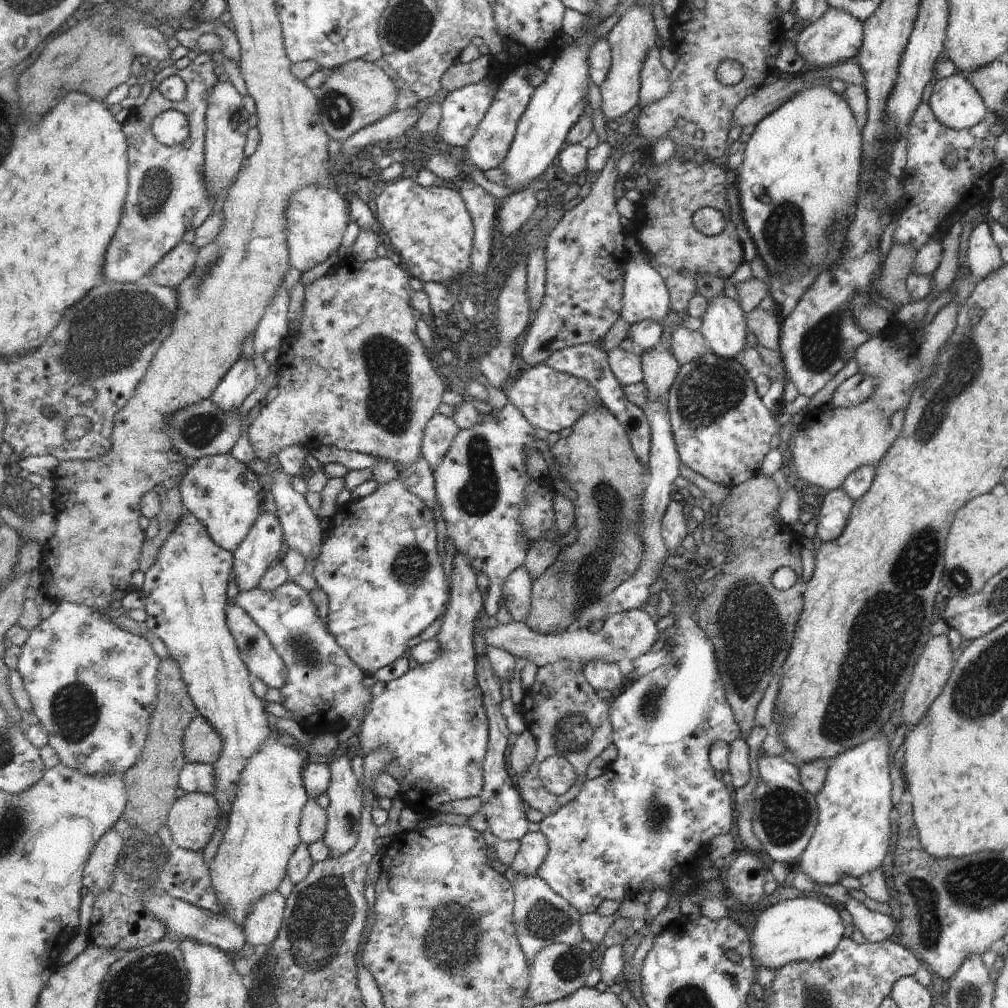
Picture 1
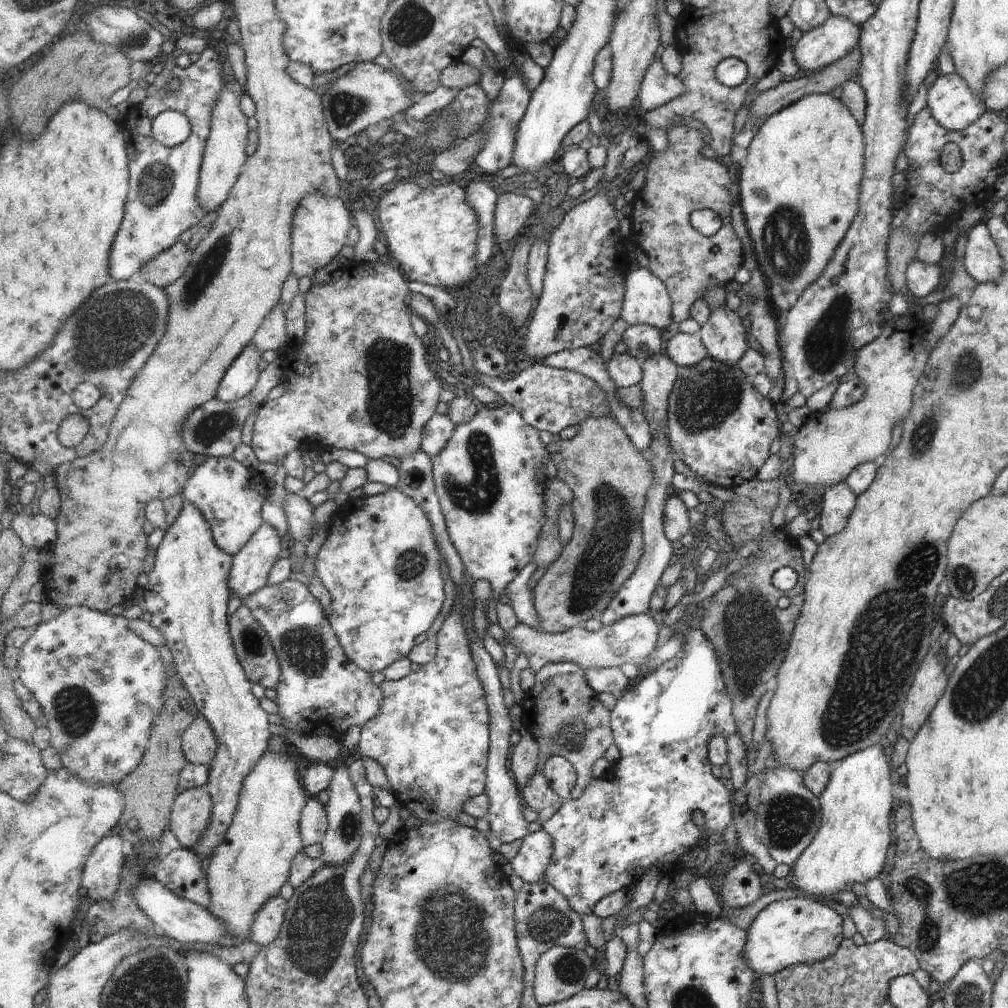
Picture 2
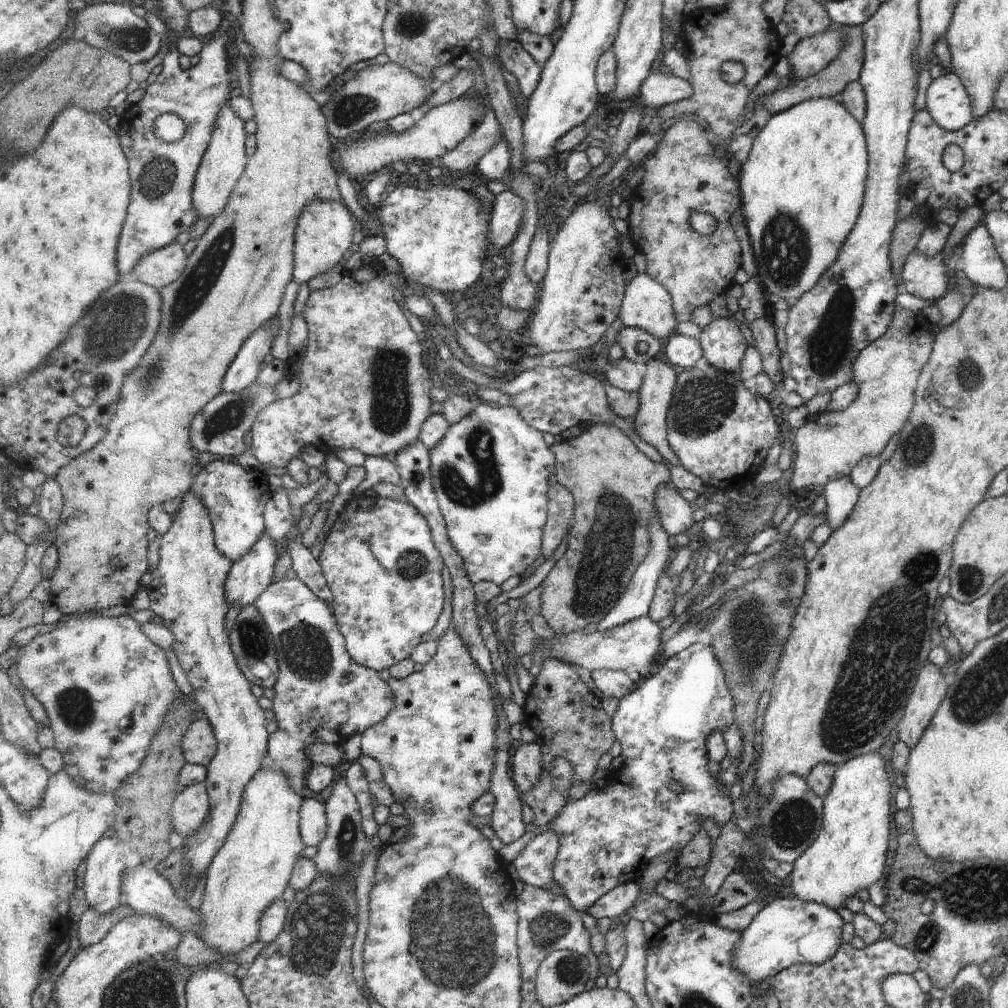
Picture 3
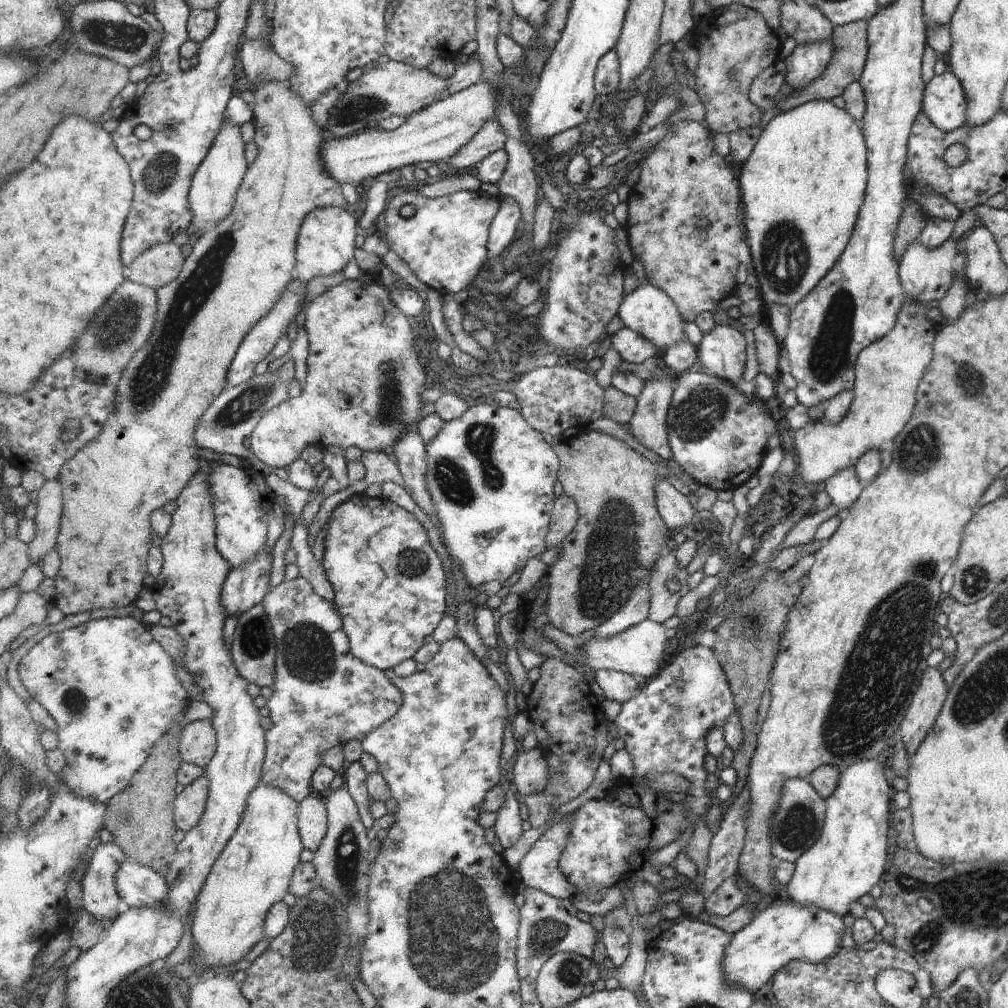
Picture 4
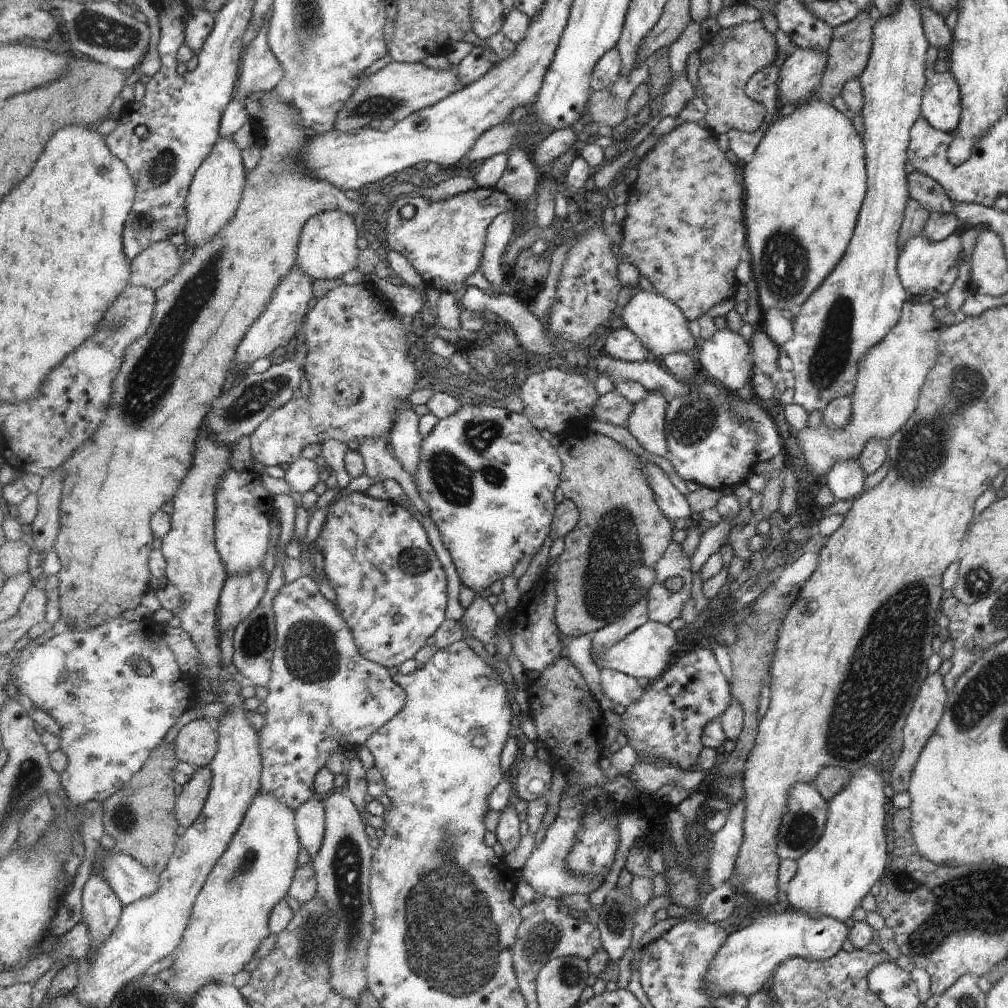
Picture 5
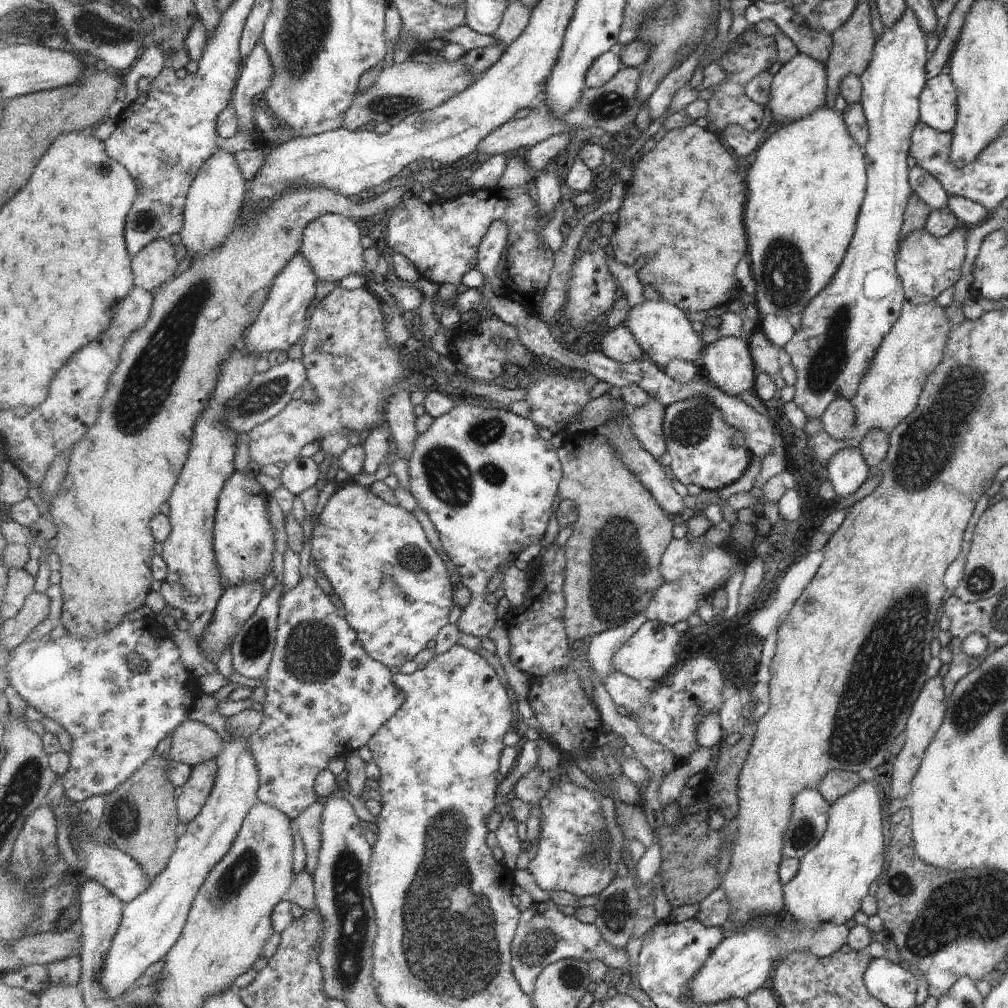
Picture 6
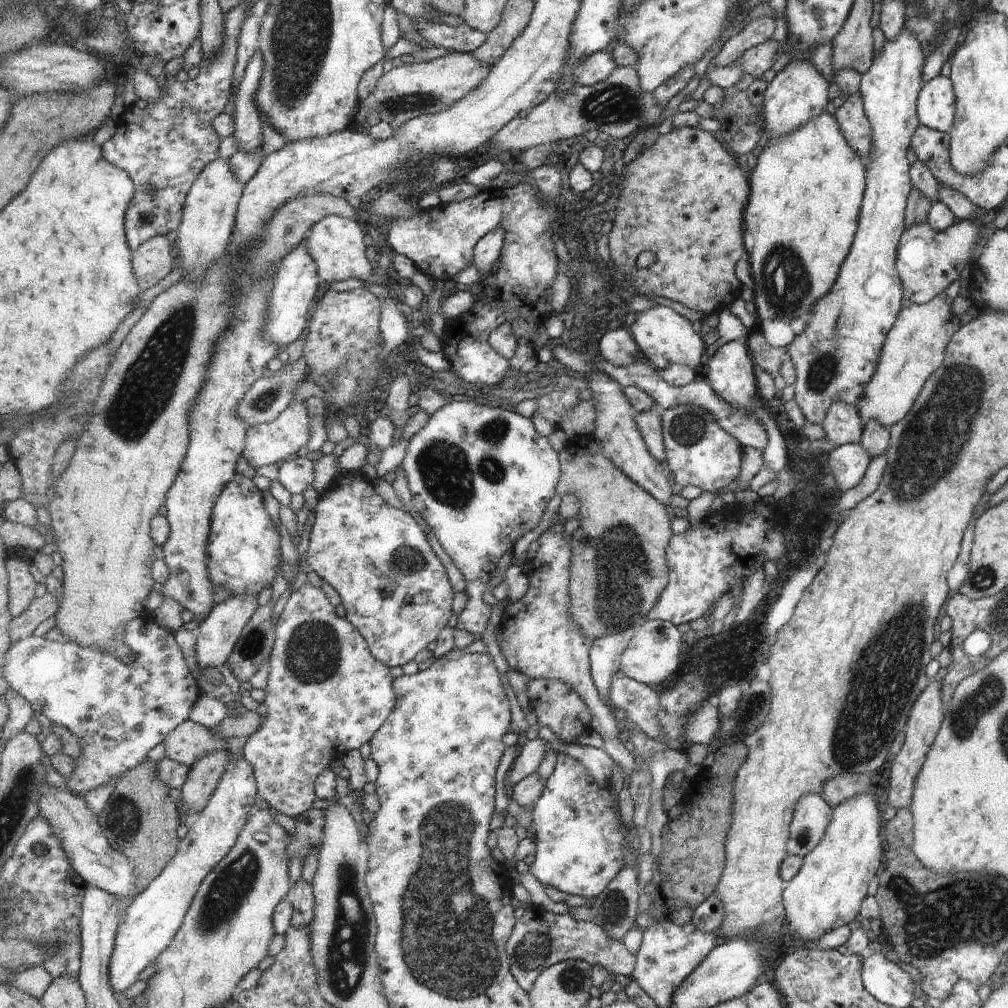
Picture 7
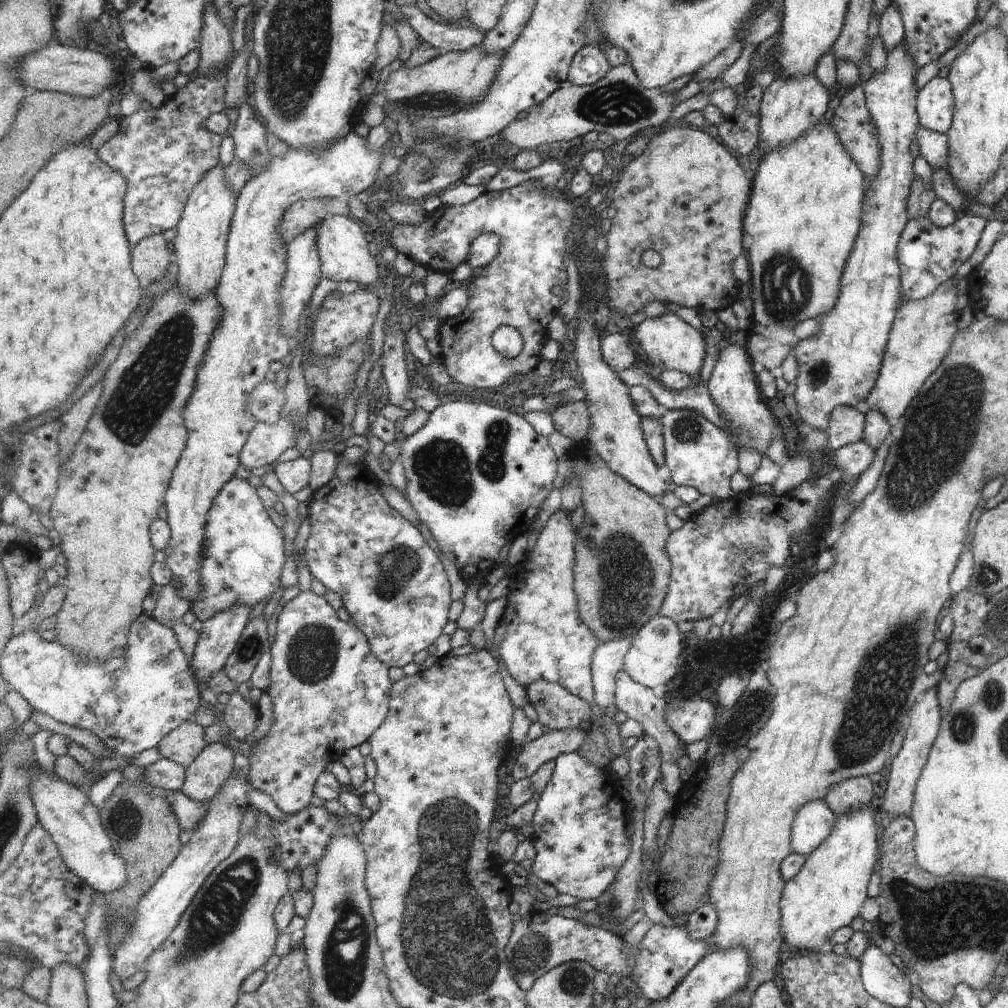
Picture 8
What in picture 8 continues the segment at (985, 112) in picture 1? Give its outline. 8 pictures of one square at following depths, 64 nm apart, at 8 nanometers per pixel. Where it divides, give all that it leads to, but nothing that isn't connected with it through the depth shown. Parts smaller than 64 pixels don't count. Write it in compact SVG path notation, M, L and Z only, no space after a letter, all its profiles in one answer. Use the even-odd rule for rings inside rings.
M933 77L917 92L915 110L918 124L944 135L952 123L954 100L949 81Z

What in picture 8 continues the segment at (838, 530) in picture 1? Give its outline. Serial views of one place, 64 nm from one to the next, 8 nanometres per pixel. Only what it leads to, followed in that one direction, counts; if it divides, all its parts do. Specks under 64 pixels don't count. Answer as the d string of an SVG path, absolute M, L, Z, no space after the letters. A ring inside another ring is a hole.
M863 440L832 451L832 462L846 478L841 481L857 480L857 476L873 462L874 450Z

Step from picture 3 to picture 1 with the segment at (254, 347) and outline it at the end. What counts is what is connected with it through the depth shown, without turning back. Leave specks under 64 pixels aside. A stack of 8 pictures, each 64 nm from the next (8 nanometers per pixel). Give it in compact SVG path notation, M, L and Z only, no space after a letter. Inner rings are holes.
M242 358L223 378L222 383L215 390L214 396L211 396L209 400L225 412L237 410L247 400L247 396L257 389L257 380L259 378L257 378L253 360Z

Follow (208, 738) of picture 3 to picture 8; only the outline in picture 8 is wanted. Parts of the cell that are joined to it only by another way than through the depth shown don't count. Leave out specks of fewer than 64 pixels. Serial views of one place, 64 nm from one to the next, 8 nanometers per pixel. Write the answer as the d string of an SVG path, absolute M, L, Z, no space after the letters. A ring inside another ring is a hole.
M195 721L182 724L159 743L158 752L163 759L190 767L207 746L205 727Z

